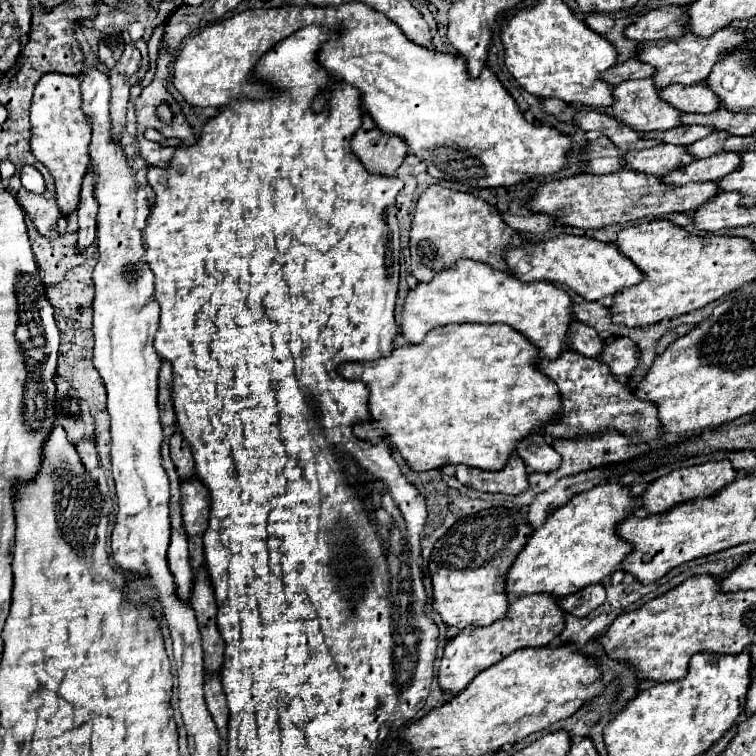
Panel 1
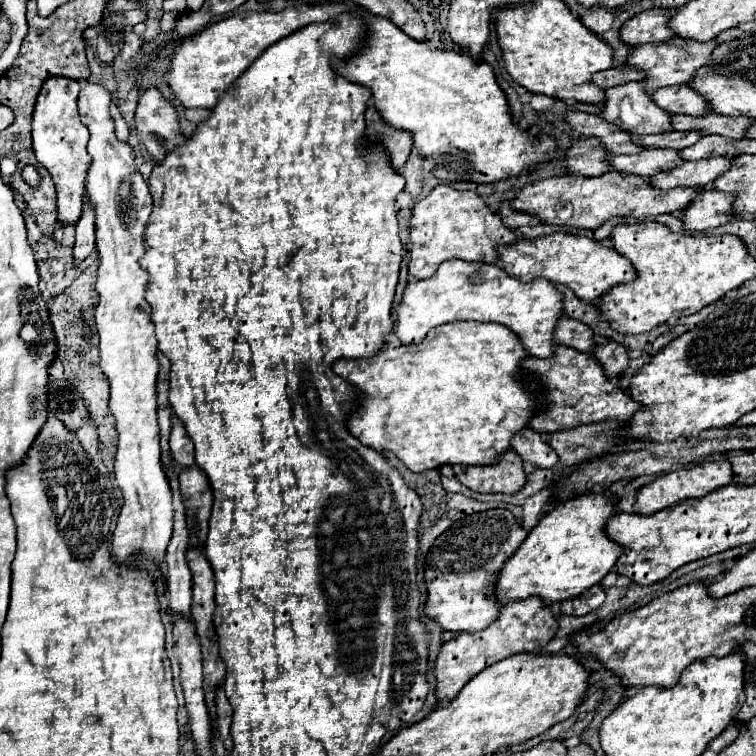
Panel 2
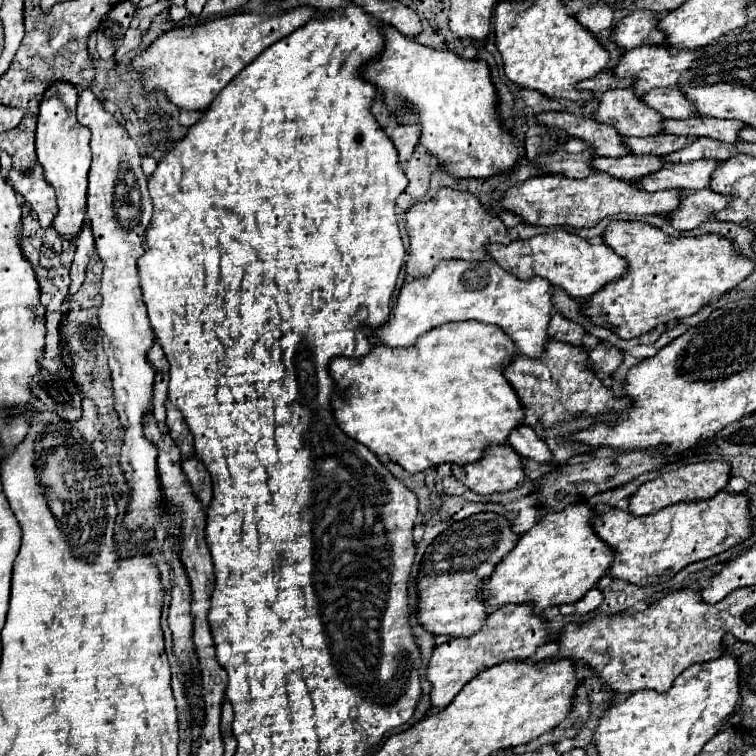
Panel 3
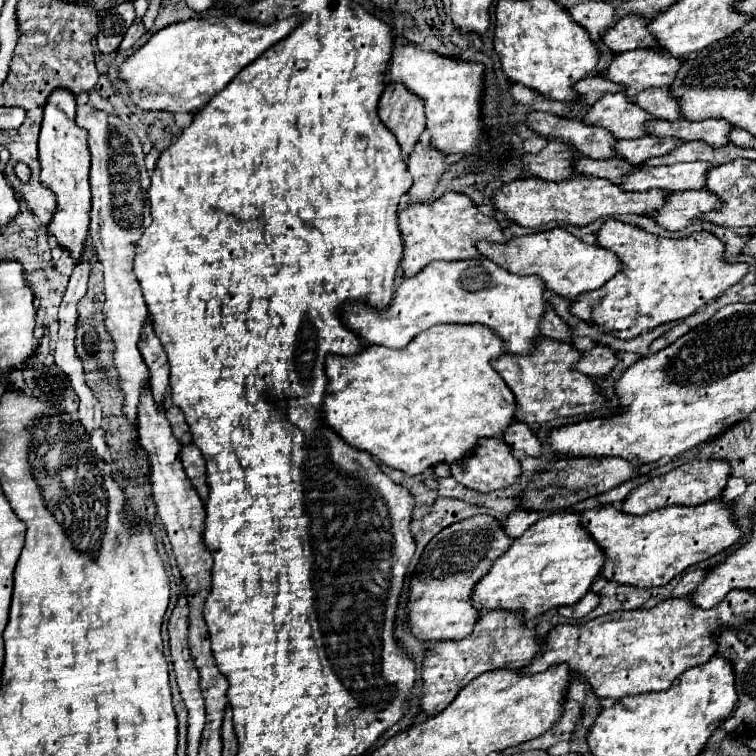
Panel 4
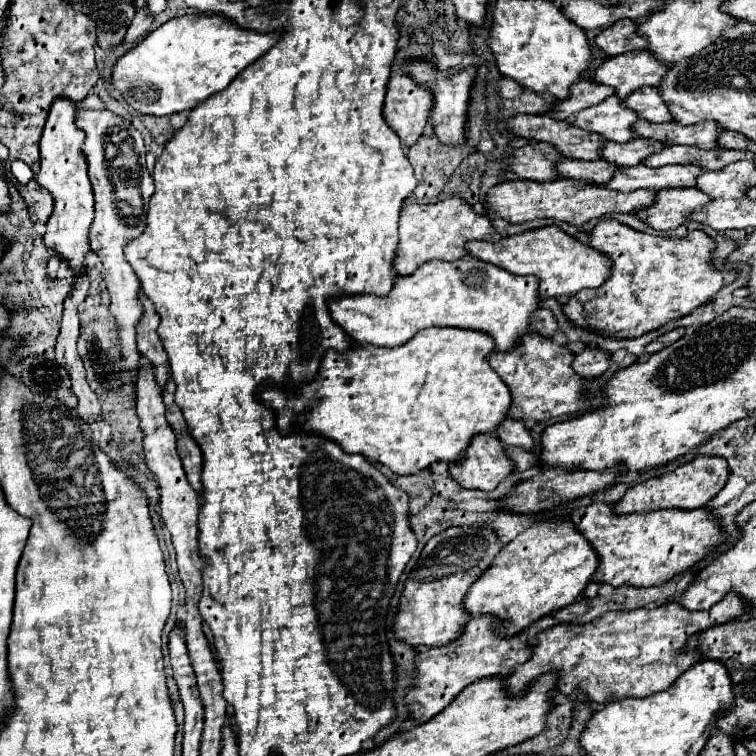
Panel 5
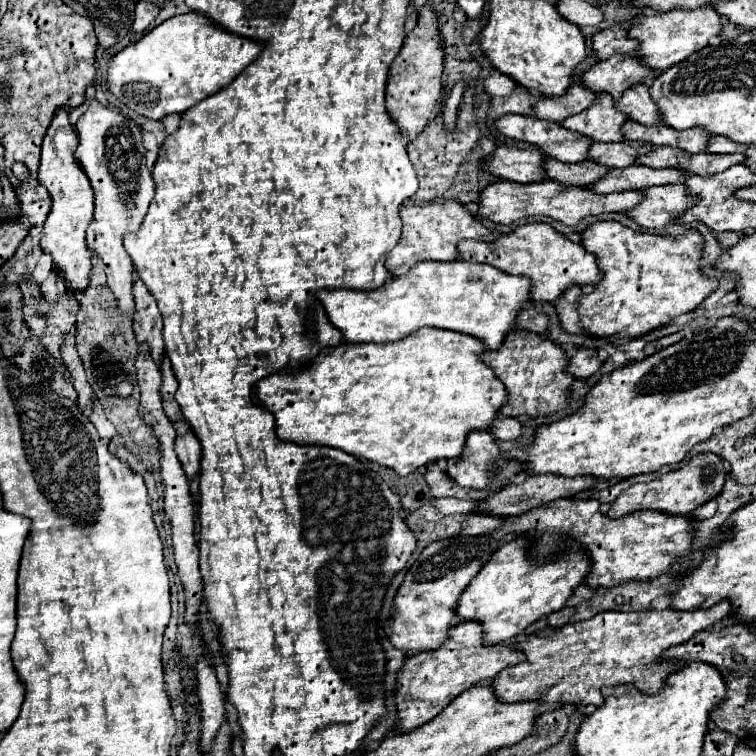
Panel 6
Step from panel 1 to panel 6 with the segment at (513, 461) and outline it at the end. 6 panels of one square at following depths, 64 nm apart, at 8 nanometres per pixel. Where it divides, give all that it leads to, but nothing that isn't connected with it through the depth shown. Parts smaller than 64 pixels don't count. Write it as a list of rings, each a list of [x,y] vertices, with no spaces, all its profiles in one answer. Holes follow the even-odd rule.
[[[488,430],[468,432],[462,454],[446,462],[446,472],[458,486],[488,488],[488,480],[494,476],[492,456],[498,456],[494,436]]]

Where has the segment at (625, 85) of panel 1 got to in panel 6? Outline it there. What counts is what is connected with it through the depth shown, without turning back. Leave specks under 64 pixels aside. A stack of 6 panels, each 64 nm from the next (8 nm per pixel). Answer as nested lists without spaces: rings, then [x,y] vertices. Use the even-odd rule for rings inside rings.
[[[598,96],[598,100],[590,108],[564,118],[560,126],[588,136],[594,142],[616,142],[624,140],[620,126],[626,120],[628,118],[622,112],[614,110],[614,100],[610,96]]]

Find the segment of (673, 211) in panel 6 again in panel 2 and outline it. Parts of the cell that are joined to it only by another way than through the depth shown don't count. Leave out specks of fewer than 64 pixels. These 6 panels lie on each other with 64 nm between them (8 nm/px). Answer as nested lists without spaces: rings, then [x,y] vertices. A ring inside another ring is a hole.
[[[702,190],[684,210],[682,224],[686,230],[706,230],[720,226],[736,216],[732,216],[732,200],[724,192],[716,190]]]

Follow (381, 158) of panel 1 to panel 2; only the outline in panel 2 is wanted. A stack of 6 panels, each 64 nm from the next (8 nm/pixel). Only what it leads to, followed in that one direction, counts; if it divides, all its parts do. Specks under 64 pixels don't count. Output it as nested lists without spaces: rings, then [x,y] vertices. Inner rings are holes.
[[[368,106],[366,120],[368,120],[370,136],[380,140],[386,146],[386,150],[390,152],[394,168],[396,170],[402,168],[412,152],[412,144],[414,144],[412,134],[406,130],[400,130],[400,128],[392,128],[390,124],[384,124],[382,116],[378,114],[378,110],[374,106]]]

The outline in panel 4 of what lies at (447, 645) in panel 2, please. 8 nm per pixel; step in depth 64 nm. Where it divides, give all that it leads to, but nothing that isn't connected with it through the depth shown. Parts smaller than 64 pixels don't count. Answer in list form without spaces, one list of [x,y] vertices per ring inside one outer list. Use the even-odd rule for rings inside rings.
[[[504,610],[480,612],[476,630],[470,636],[456,642],[450,640],[450,642],[428,644],[426,656],[422,662],[424,688],[420,696],[420,710],[426,716],[436,716],[476,676],[510,666],[510,664],[516,664],[516,668],[522,668],[522,662],[532,660],[538,654],[538,650],[540,650],[540,644],[536,642],[536,632],[534,628],[528,628],[524,624],[520,612],[504,612]]]

